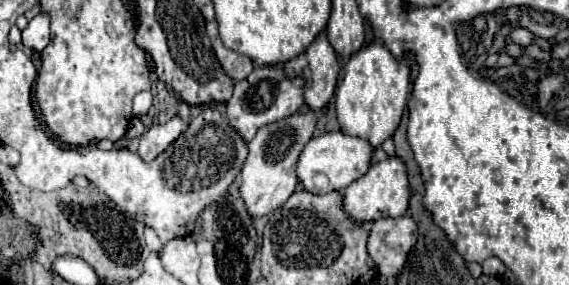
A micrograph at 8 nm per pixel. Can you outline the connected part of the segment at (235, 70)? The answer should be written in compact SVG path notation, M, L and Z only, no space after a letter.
M217 22L207 24L207 36L211 36L211 46L215 50L215 56L217 56L219 64L221 64L221 68L225 70L225 74L229 74L229 78L233 82L239 82L239 80L243 80L243 78L247 78L251 74L251 70L253 70L251 58L247 58L243 54L237 54L235 50L229 50L229 48L223 46L221 38L217 38L219 36Z

